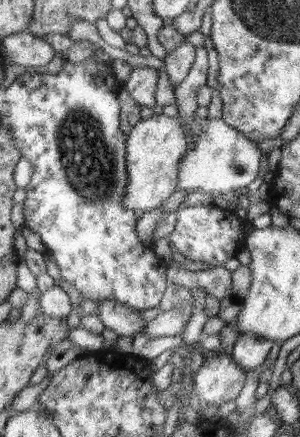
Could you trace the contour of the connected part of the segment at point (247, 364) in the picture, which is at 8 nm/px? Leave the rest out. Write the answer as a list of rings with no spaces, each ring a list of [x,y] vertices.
[[[254,334],[238,336],[231,357],[244,370],[253,370],[262,365],[273,341],[256,337]]]

